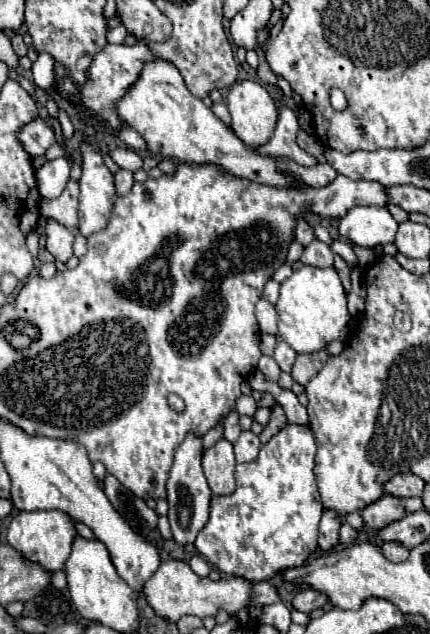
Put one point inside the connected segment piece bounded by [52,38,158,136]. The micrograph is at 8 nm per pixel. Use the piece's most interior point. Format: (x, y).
(112, 72)

